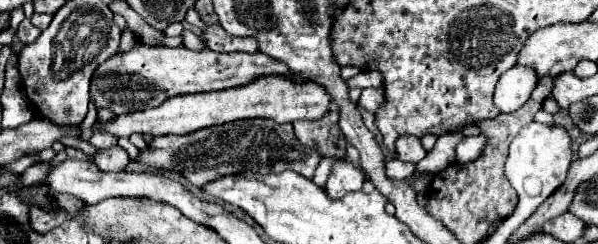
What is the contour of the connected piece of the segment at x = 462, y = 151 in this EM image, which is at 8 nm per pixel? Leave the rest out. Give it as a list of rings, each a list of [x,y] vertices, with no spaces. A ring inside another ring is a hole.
[[[478,135],[478,137],[466,137],[458,147],[456,147],[456,161],[458,163],[470,163],[474,159],[478,159],[484,151],[488,143],[486,135]]]

